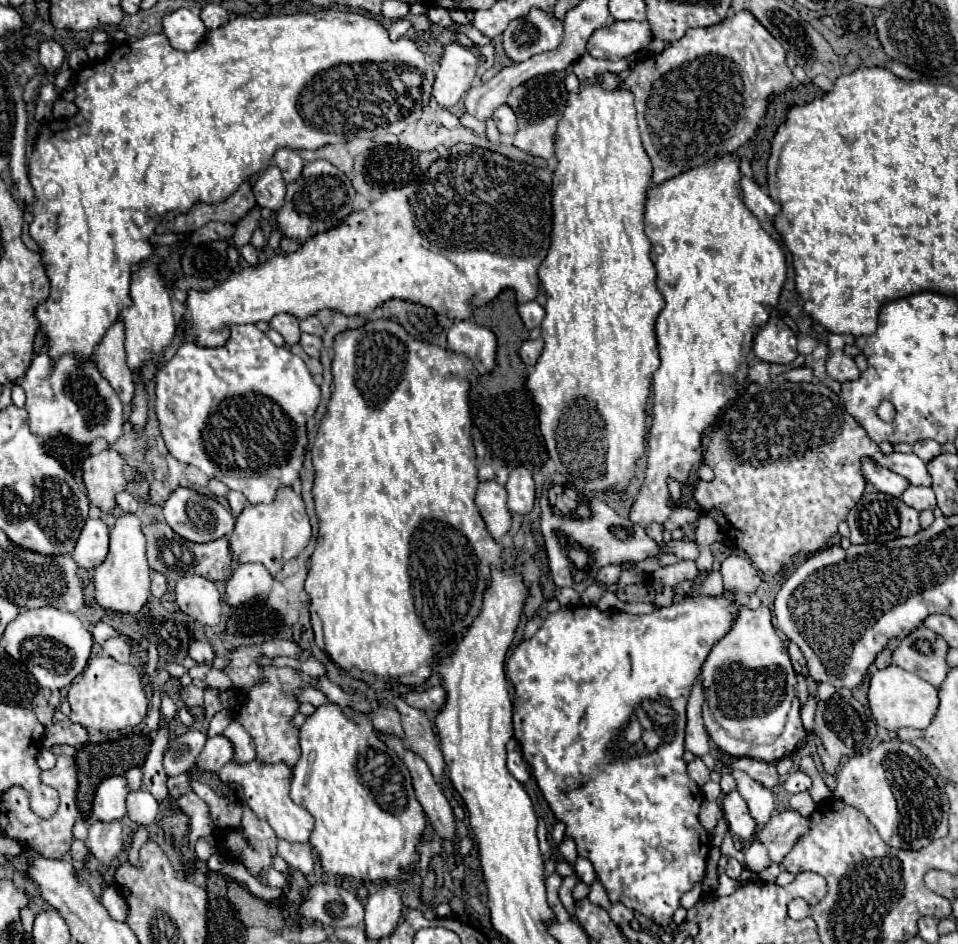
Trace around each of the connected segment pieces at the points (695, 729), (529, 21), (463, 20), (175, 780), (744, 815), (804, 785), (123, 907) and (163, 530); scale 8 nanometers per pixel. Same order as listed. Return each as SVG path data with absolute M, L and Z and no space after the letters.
M697 679L687 701L687 731L685 731L685 749L689 749L697 757L703 757L705 753L709 753L709 735L701 715L703 701L705 701L703 685L701 685L701 679Z
M531 9L529 15L513 19L503 31L503 49L515 63L561 45L563 25L551 13Z
M453 9L449 11L451 19L459 25L473 25L473 13L471 11L463 11L463 9Z
M183 773L183 775L179 775L179 777L169 777L167 787L169 787L171 797L173 797L173 799L179 799L185 791L189 791L189 775Z
M737 789L727 793L723 797L723 813L729 821L729 831L733 835L739 835L741 839L751 839L755 831L755 821L749 815L745 799L739 795Z
M801 771L789 773L789 775L783 779L783 787L785 787L789 793L807 791L807 789L811 789L811 777L805 775L805 773L801 773Z
M107 887L107 889L103 891L101 903L105 905L105 909L109 911L109 915L111 915L113 919L117 919L117 921L125 921L129 909L127 909L127 901L125 901L125 897L121 895L119 889L115 889L115 887Z
M153 521L143 523L141 527L145 539L147 539L147 561L153 571L163 573L167 579L181 577L181 575L201 575L211 581L227 579L231 573L231 561L229 561L229 543L227 539L217 539L209 543L191 543L183 537L179 537L165 521Z

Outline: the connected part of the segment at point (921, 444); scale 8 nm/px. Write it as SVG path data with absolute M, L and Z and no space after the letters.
M917 441L917 443L913 443L913 453L919 457L919 459L923 459L925 463L927 461L931 461L931 457L935 457L935 455L939 455L939 451L941 451L941 445L937 443L937 441Z

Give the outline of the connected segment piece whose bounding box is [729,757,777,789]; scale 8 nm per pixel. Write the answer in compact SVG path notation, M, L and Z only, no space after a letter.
M741 757L737 761L733 761L729 765L731 769L739 769L745 771L751 779L759 781L765 787L773 787L777 783L777 771L773 767L773 763L765 763L765 761L757 761L757 759L749 759L749 757Z

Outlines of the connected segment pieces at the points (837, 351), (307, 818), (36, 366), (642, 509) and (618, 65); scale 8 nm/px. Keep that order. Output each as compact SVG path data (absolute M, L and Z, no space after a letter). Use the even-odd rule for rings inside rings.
M827 335L825 337L827 345L831 347L831 355L827 359L827 375L833 377L835 381L839 383L845 383L845 381L857 381L861 371L857 369L855 361L851 357L845 357L843 355L843 335Z
M257 759L249 763L237 763L229 761L221 771L219 779L223 783L237 783L243 789L247 805L255 811L257 817L265 819L275 835L279 839L291 841L291 843L307 843L311 829L313 829L313 817L305 807L299 807L289 797L289 783L293 777L293 769L287 763L259 763Z
M43 347L19 385L27 395L25 411L29 413L29 429L39 437L67 435L75 443L89 445L97 437L103 437L107 443L115 443L123 435L123 405L111 385L99 377L99 369L93 361L77 361L73 355L63 355L53 365L47 357L47 349Z
M723 155L719 159L711 159L707 161L707 165L695 167L687 173L681 173L679 177L673 177L671 181L665 181L661 185L655 185L649 189L647 193L647 205L645 205L645 235L651 241L651 259L655 263L657 269L657 289L665 299L665 307L661 309L657 323L655 323L655 333L657 333L657 347L659 347L659 357L661 357L661 365L653 375L653 425L649 429L649 439L647 439L647 469L645 469L645 479L641 483L639 495L635 497L631 509L629 509L629 519L633 523L639 523L643 527L651 525L651 523L659 523L663 525L669 515L677 509L677 507L685 507L689 505L689 501L693 499L693 487L695 481L691 479L693 469L697 469L703 461L703 435L707 429L711 429L719 417L719 413L731 403L731 399L735 399L735 395L739 395L737 391L737 381L747 379L749 373L749 361L747 357L753 351L753 339L759 333L759 329L769 321L769 313L771 313L771 305L777 305L779 301L779 293L781 287L785 283L785 275L787 275L787 263L785 263L785 253L781 249L781 245L767 235L761 225L757 223L755 215L745 207L743 197L741 197L741 171L737 167L737 159L733 155ZM669 481L677 481L681 485L681 497L673 499L673 495L669 493Z
M585 53L581 59L577 59L573 63L573 73L583 79L587 77L587 81L591 81L591 77L595 77L595 73L601 71L627 71L635 67L635 57L627 57L627 59L619 59L619 61L601 61L591 57L589 53Z

